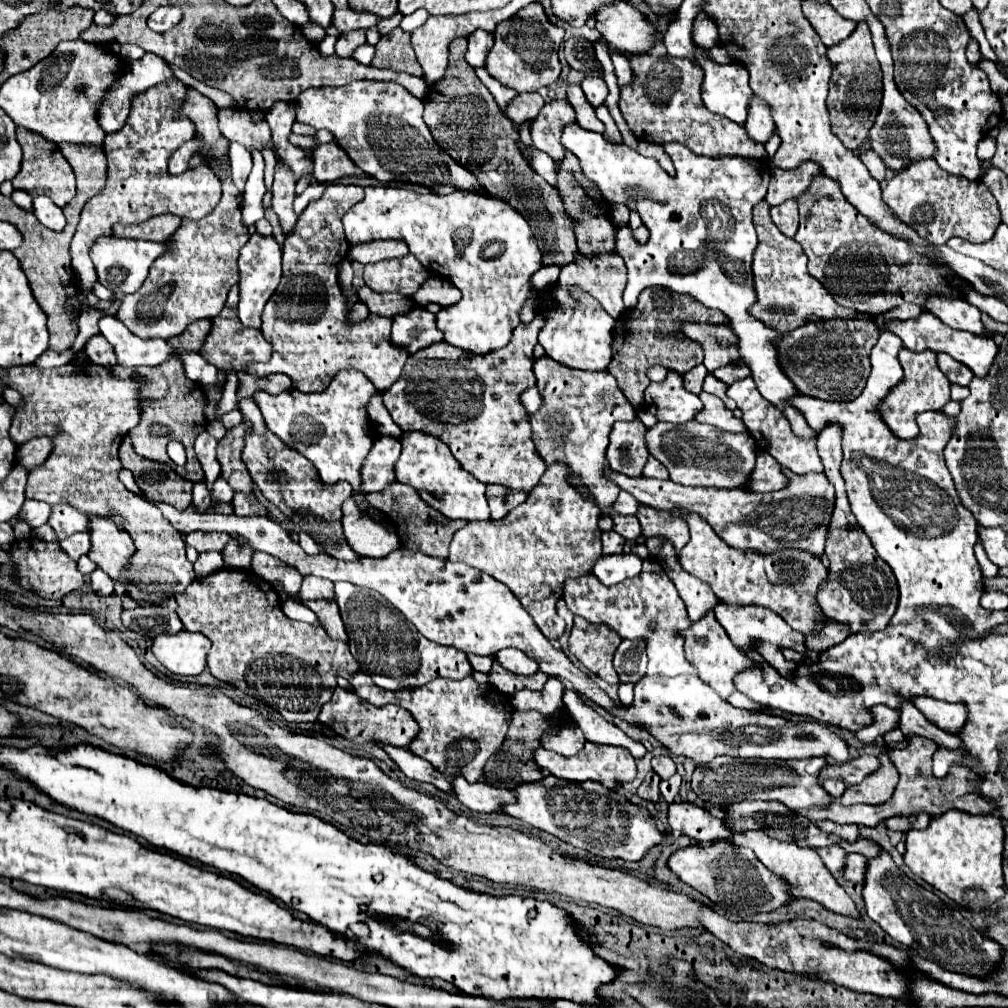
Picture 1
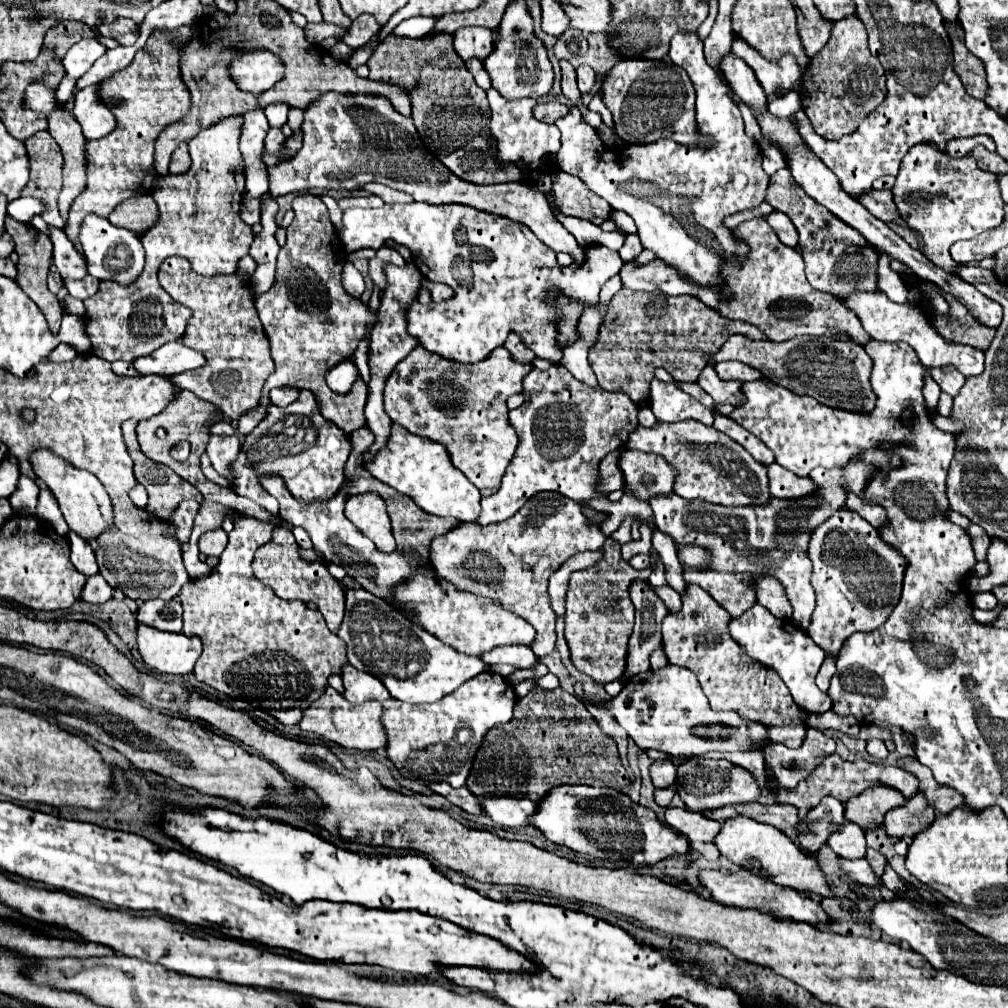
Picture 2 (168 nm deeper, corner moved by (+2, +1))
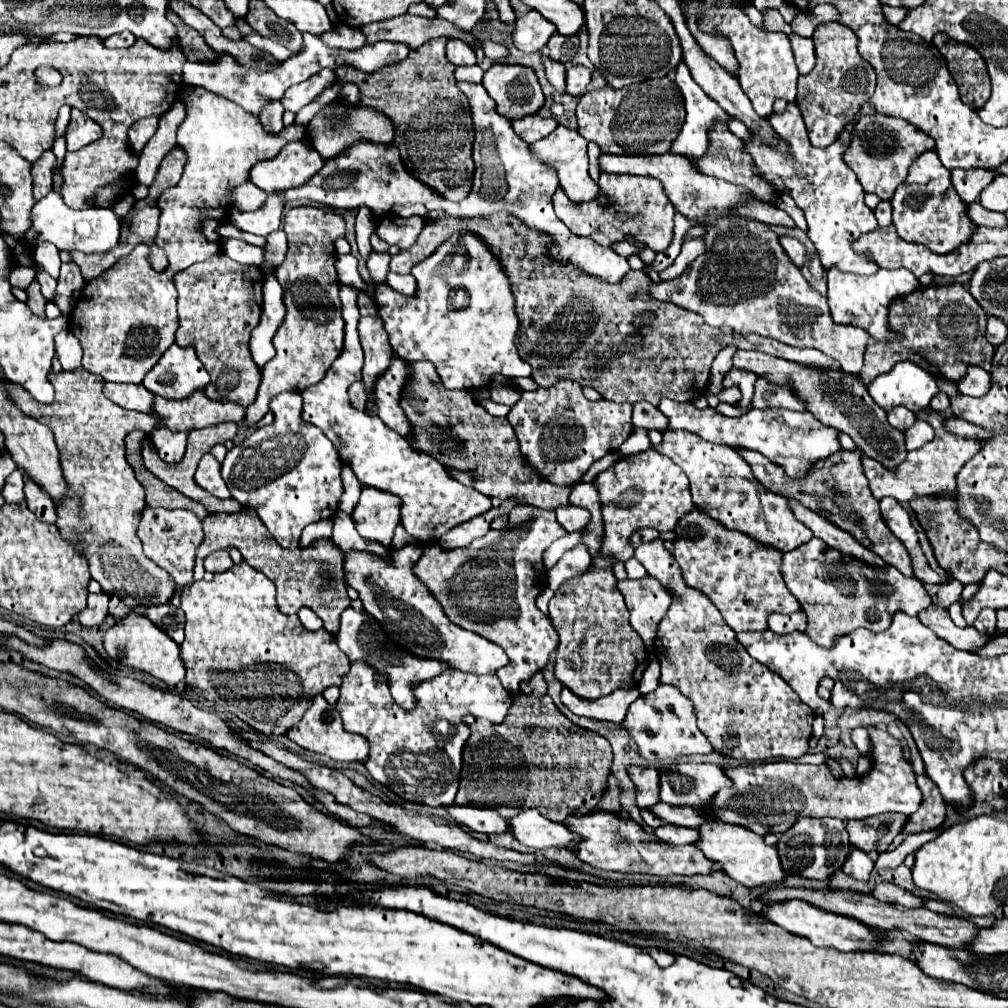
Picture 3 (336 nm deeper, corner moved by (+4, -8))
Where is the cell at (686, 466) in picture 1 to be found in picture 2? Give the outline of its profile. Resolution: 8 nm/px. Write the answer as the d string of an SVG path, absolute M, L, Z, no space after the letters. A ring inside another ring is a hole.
M685 420L679 424L657 422L651 428L639 426L631 432L627 448L663 456L677 470L675 494L683 498L697 498L725 506L755 506L771 498L767 466L753 460L741 444L735 444L735 440L723 436L723 432L717 432L713 426L699 424L699 420Z

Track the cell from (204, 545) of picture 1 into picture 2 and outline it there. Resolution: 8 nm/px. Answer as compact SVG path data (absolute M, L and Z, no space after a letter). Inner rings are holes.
M217 528L215 532L205 532L199 538L199 550L205 556L219 556L227 546L227 532L223 528Z

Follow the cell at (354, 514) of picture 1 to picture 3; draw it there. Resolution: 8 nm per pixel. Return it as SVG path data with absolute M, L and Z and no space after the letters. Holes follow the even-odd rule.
M363 487L361 499L353 511L353 521L361 537L369 541L379 541L389 545L399 525L401 501L391 493L381 493L381 489Z

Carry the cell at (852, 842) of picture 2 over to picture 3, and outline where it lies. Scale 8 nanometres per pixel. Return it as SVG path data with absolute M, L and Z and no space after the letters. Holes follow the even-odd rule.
M855 849L855 851L851 851L849 859L845 861L843 873L847 873L849 877L853 877L857 881L869 881L873 867L875 867L875 863L869 859L869 855L861 849Z

